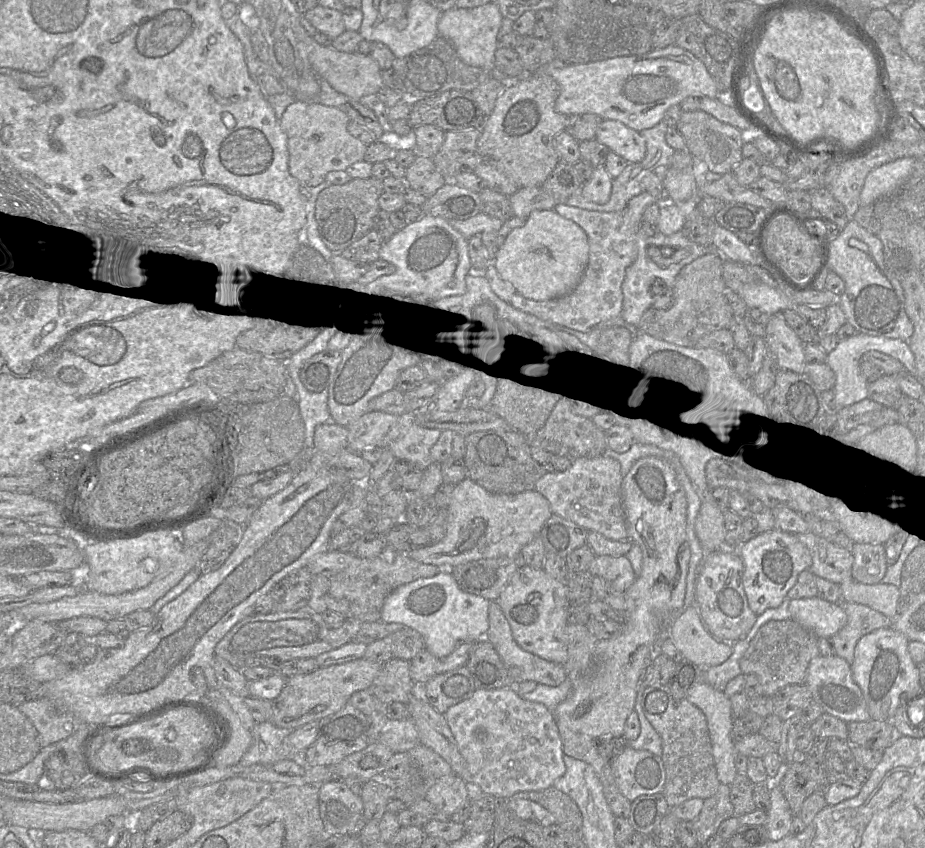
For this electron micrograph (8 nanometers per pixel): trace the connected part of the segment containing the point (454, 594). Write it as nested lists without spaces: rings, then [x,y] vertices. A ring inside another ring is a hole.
[[[440,569],[433,577],[419,578],[392,591],[384,601],[381,621],[397,623],[418,631],[424,638],[426,650],[443,659],[463,643],[477,643],[486,639],[489,628],[488,609],[491,600],[467,593],[459,588],[449,569]]]

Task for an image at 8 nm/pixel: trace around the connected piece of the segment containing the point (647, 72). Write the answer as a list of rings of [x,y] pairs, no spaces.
[[[677,44],[653,49],[643,55],[618,57],[588,64],[562,64],[555,59],[536,71],[550,75],[559,86],[559,94],[555,102],[556,112],[565,116],[595,114],[603,120],[619,121],[637,132],[654,127],[663,120],[664,114],[670,106],[680,104],[687,97],[719,97],[718,87],[705,64]]]

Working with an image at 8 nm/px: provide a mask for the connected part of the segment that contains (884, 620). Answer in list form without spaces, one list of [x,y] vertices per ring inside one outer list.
[[[842,601],[841,605],[847,615],[847,621],[831,640],[835,654],[851,665],[859,640],[874,630],[890,627],[892,619],[863,604]]]

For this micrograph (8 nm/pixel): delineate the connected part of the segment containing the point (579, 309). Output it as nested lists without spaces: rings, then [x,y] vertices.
[[[643,191],[633,197],[620,212],[587,211],[558,204],[554,211],[563,218],[578,224],[586,233],[589,243],[589,260],[576,288],[569,294],[546,301],[534,301],[520,295],[509,283],[501,279],[494,264],[484,270],[484,277],[492,291],[514,309],[530,314],[542,321],[562,325],[581,333],[592,331],[605,321],[621,317],[623,308],[622,283],[627,268],[637,258],[636,235],[642,223],[645,209],[657,200]]]

